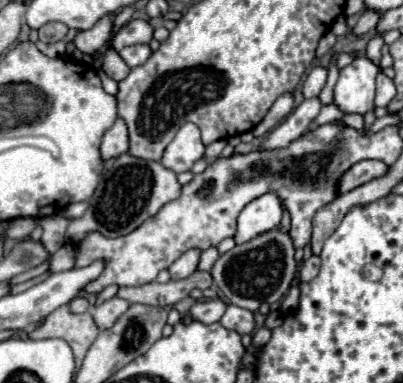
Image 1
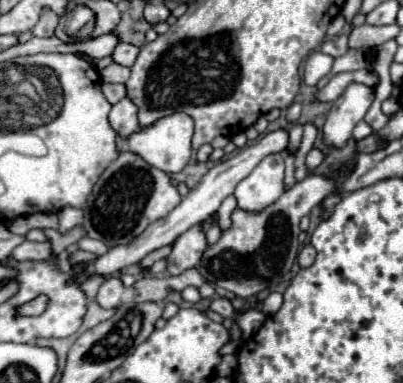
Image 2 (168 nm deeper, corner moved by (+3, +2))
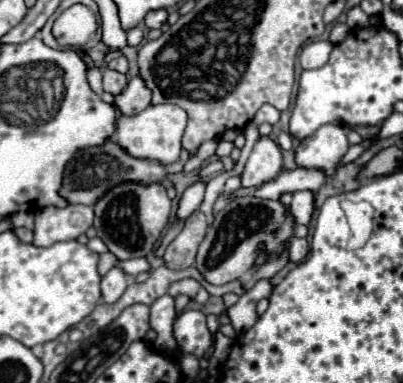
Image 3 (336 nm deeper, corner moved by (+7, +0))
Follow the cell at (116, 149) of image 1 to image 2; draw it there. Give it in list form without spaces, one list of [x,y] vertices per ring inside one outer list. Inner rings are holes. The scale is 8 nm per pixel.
[[[125,96],[123,100],[119,100],[111,114],[109,114],[109,122],[111,126],[115,128],[115,132],[121,136],[121,138],[127,138],[129,134],[133,134],[133,130],[139,128],[139,122],[137,122],[137,106],[131,102],[129,96]]]

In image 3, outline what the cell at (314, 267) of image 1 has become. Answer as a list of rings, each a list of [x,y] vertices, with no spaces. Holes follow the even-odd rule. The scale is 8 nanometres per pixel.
[[[293,238],[291,240],[291,248],[289,248],[289,260],[299,264],[309,252],[309,242],[305,238]]]

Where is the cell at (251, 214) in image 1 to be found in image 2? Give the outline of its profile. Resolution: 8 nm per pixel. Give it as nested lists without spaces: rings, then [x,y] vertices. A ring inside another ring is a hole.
[[[281,152],[265,156],[253,172],[235,188],[237,206],[243,210],[263,210],[285,192],[285,158]]]

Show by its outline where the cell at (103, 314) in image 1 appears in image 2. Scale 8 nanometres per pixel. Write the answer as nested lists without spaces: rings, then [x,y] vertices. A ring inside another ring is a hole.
[[[115,276],[107,278],[103,282],[103,286],[99,288],[99,294],[97,294],[97,304],[99,306],[105,306],[105,308],[117,308],[121,304],[121,296],[123,296],[123,282]]]

